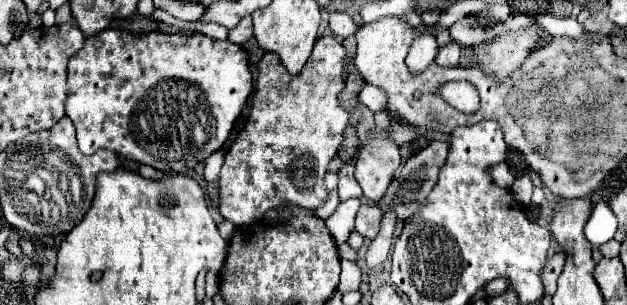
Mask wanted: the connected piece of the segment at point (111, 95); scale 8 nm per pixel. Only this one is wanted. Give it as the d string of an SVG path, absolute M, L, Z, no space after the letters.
M105 29L97 35L91 35L85 39L85 45L79 53L75 53L69 61L69 97L67 97L67 117L73 121L75 129L77 129L77 143L79 149L85 155L93 155L99 147L105 149L113 149L115 153L121 153L127 159L133 159L137 163L143 165L151 165L163 173L189 173L197 163L205 161L211 153L215 153L217 149L221 149L221 145L227 141L233 123L237 121L237 117L241 115L241 109L247 101L247 97L251 95L253 89L253 79L251 79L251 71L249 71L249 61L247 61L247 53L231 43L231 41L217 41L211 39L207 35L169 35L169 33L159 33L153 31L149 35L131 35L129 31L115 31L115 29Z

